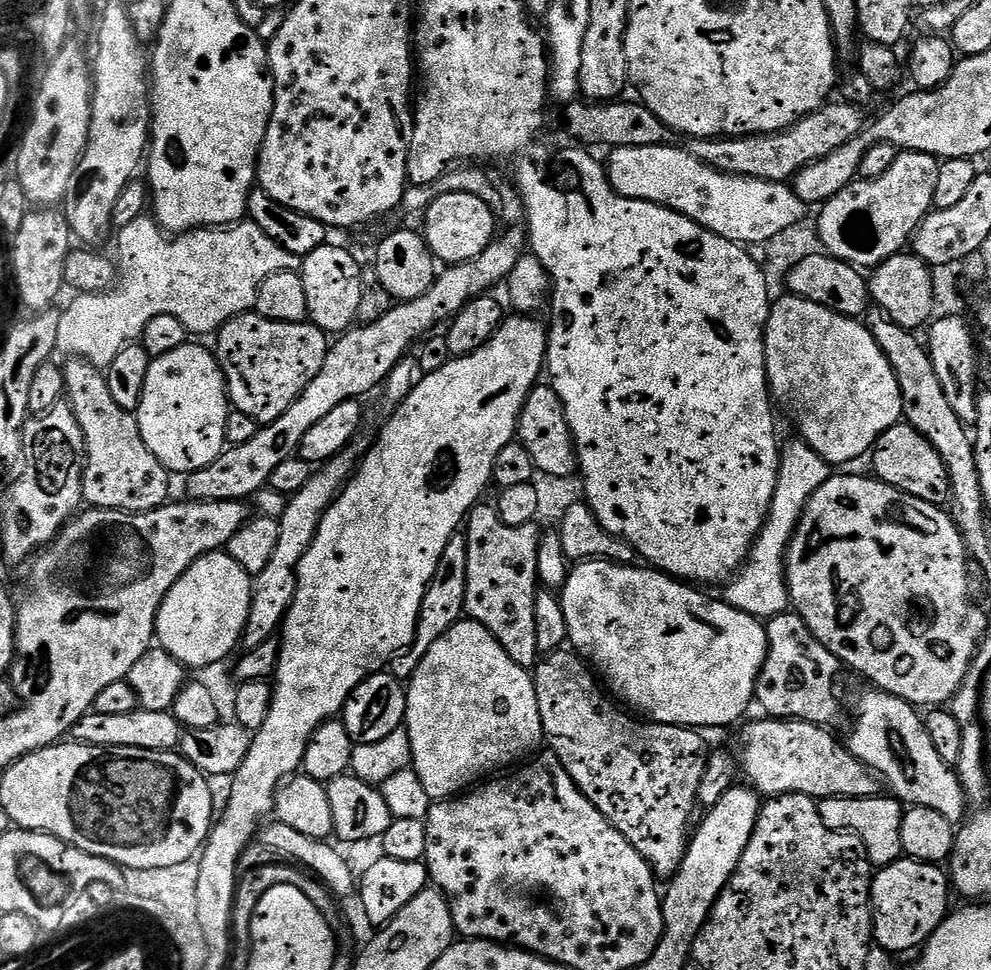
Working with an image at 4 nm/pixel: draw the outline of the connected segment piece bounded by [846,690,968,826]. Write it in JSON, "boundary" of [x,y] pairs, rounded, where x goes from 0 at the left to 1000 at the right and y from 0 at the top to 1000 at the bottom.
{"boundary":[[[876,711],[864,730],[864,747],[860,751],[860,760],[854,763],[854,770],[860,778],[865,779],[881,796],[885,797],[893,809],[896,808],[899,820],[916,831],[947,835],[951,843],[955,843],[963,852],[974,844],[977,836],[977,824],[973,822],[973,812],[962,789],[951,786],[947,781],[947,773],[942,773],[942,765],[938,765],[938,757],[934,753],[930,738],[915,722],[908,722],[897,713]]]}

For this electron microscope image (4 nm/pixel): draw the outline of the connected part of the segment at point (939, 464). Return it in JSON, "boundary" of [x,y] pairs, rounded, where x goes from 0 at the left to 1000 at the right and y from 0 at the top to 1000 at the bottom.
{"boundary":[[[915,435],[906,436],[888,448],[878,467],[879,474],[881,482],[879,486],[883,494],[890,496],[891,499],[902,501],[907,507],[913,507],[922,513],[930,513],[930,518],[953,522],[960,516],[961,502],[955,476],[951,476],[947,464],[942,464],[942,460]]]}

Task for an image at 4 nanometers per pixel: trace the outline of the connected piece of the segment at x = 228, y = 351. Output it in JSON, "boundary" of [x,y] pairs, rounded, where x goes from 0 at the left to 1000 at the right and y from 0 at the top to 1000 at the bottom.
{"boundary":[[[256,320],[245,322],[228,332],[217,343],[216,366],[226,384],[233,420],[244,427],[252,427],[258,436],[274,437],[313,398],[315,391],[325,381],[333,358],[332,343],[320,334],[290,334],[264,328]]]}

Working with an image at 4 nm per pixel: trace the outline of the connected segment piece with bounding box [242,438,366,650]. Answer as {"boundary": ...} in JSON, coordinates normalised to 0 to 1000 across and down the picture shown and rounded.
{"boundary":[[[360,452],[345,463],[340,470],[334,470],[316,486],[313,497],[301,505],[301,509],[290,512],[287,529],[282,529],[281,563],[276,567],[268,588],[264,588],[256,596],[254,603],[254,624],[250,634],[250,644],[246,646],[244,664],[247,669],[264,666],[264,662],[275,659],[284,651],[289,633],[297,621],[299,611],[299,589],[309,571],[309,567],[317,559],[321,551],[321,542],[330,530],[331,524],[347,506],[347,500],[355,494],[362,477],[367,472],[369,458]]]}

